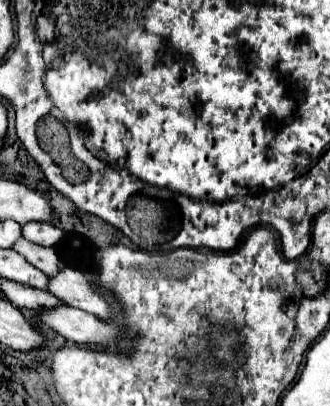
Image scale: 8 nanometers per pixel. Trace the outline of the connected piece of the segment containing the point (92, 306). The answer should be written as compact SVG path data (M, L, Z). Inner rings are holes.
M61 268L55 276L49 278L47 290L67 306L91 312L99 318L109 318L111 314L105 296L81 270Z

